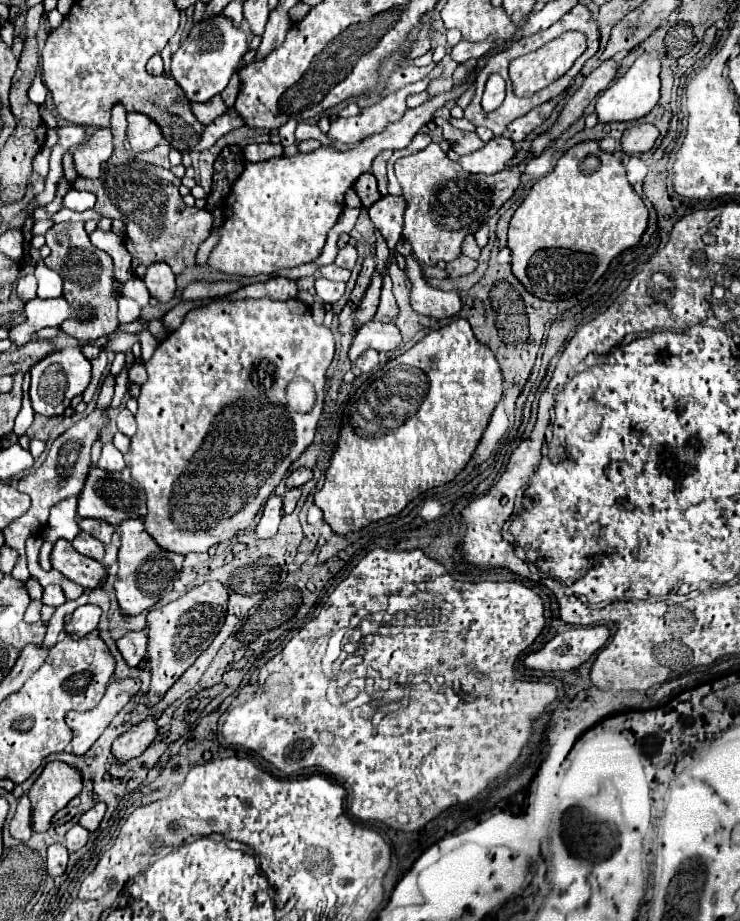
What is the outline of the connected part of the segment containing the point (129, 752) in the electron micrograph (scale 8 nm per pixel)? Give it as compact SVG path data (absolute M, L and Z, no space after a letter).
M146 719L142 723L138 723L136 727L130 727L124 735L120 735L114 745L112 745L112 755L116 759L116 763L128 763L130 759L134 757L140 757L150 741L156 737L158 733L158 727L156 727L156 721L152 719Z

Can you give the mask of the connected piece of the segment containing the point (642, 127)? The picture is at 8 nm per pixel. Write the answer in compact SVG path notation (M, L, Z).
M640 123L624 131L622 135L622 151L626 155L642 155L650 151L656 143L658 129L652 123Z

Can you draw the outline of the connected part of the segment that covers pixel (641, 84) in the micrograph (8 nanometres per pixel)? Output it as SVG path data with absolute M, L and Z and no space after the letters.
M644 53L634 61L634 65L626 71L624 77L616 79L606 91L600 93L596 101L596 115L600 123L614 121L636 121L652 111L652 107L660 99L660 59L656 53Z

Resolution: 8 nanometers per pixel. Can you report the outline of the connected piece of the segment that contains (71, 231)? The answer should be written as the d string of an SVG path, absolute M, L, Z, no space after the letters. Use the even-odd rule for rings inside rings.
M58 223L46 233L46 245L52 249L52 253L44 259L44 265L48 269L58 271L64 277L64 299L70 305L94 305L96 317L92 321L78 322L75 319L68 319L62 323L62 329L78 339L98 339L114 332L118 328L118 303L116 291L114 291L114 265L112 257L100 249L96 249L88 233L84 231L84 223Z

